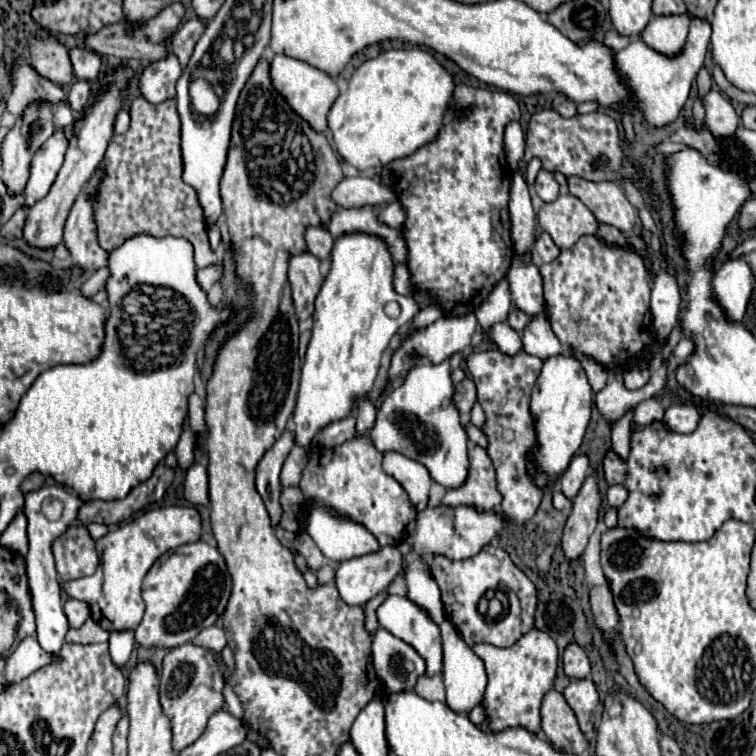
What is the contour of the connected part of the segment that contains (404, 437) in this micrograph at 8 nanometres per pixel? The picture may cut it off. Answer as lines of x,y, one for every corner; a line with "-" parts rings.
445,360
441,364
417,364
413,370
409,370
403,384
397,386
383,400
383,404
377,412
377,420
365,436
371,440
371,444
379,452
395,450
411,460
421,462
429,470
431,478
435,482
439,482
441,486
445,486
445,488
461,486
467,478
467,468
469,468
467,434
465,434
463,426
459,424
459,412
453,406
453,382
449,376
449,360

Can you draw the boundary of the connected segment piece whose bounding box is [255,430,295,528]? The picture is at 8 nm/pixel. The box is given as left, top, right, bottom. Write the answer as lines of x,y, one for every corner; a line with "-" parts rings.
285,430
281,434
281,438
267,450
267,454
257,464
255,486
257,486
257,492
261,494
261,498
267,502
273,528
277,528
279,518
281,518
281,506
279,506
281,482
279,482
279,472
281,472
281,466
283,466
289,450
293,446
295,446
293,434
289,430

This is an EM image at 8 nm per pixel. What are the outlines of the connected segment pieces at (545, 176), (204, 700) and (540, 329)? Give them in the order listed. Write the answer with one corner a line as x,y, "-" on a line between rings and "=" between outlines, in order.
547,170
539,172
537,182
535,182
535,192
547,204
553,202
553,200
557,200
557,196
559,196
559,184
555,182
555,178
553,178
551,172
547,172
=
191,642
173,648
165,658
163,658
163,668
161,668
161,686
159,686
159,696
161,696
161,706
165,716
171,720
171,730
173,730
173,750
181,752
189,744
193,744
203,730
207,728
207,720
213,712
225,706
223,700
223,674
219,670
219,664
211,652
205,648
193,646
=
545,312
531,316
527,328
523,330
521,340
523,340
523,350
531,356
541,358
541,360
555,356
555,354
571,354
571,352
563,352
561,342
549,328
549,320
547,320

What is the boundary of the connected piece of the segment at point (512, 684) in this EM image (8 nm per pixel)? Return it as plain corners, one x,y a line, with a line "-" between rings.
531,630
523,638
519,638
509,648
497,648
491,644
475,644
473,652
485,662
487,668
487,692
485,692
485,712
489,718
489,728
499,732
511,726
523,726
529,732
541,730
539,706
545,692
553,688
555,672
557,672
557,646
555,642
541,630

